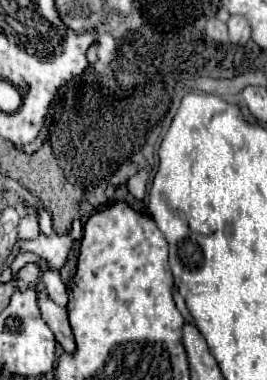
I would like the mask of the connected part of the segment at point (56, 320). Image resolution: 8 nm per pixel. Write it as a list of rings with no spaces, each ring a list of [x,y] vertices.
[[[40,293],[40,311],[42,311],[42,317],[48,323],[48,327],[54,331],[56,341],[62,345],[62,349],[66,353],[72,355],[76,351],[76,341],[74,341],[74,335],[72,335],[72,329],[68,323],[66,307],[56,305],[48,295]]]

